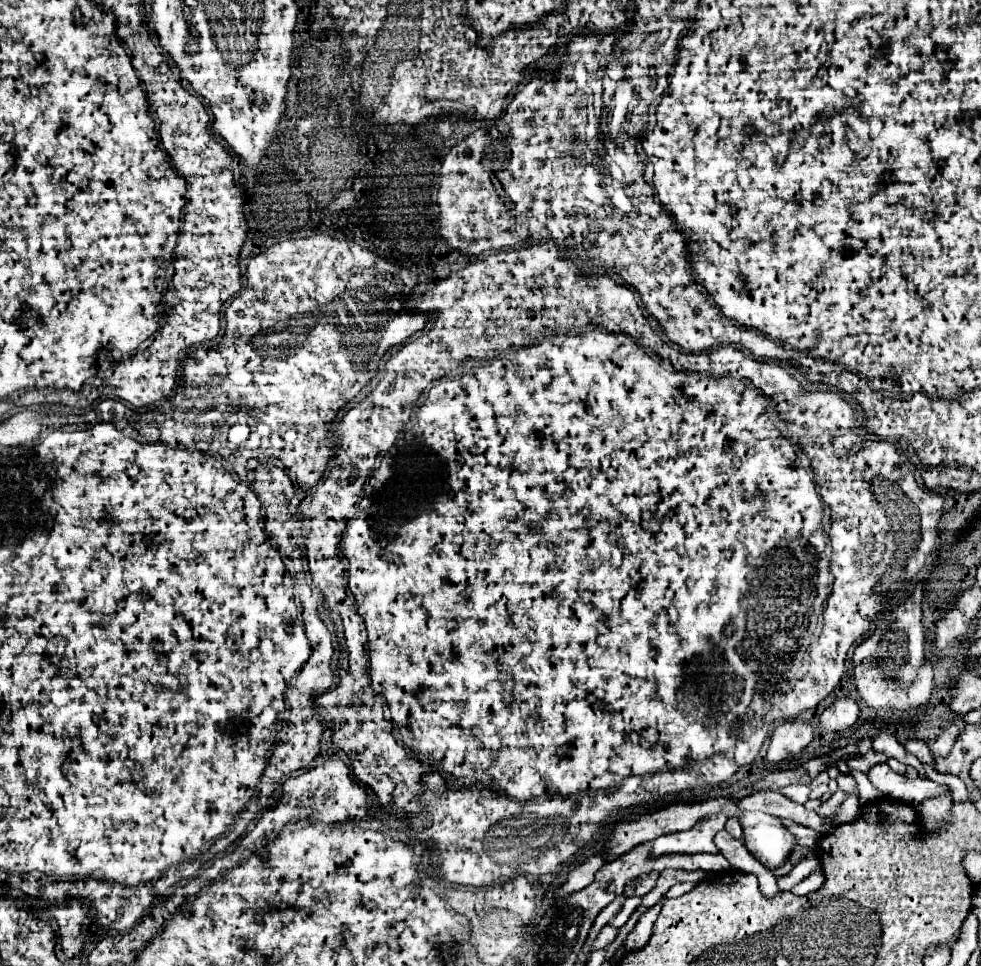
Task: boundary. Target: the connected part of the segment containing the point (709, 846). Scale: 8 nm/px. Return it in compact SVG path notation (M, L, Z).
M712 814L708 818L702 818L694 828L686 832L674 832L666 834L654 840L654 856L662 854L718 854L720 850L712 842L718 830L724 830L726 814Z

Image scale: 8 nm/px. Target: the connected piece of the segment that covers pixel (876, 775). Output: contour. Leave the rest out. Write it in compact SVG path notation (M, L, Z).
M888 764L872 766L866 776L876 786L876 790L880 790L884 796L892 796L894 800L906 802L910 806L918 806L926 798L950 792L946 786L936 784L928 778L908 780L906 776L896 774Z

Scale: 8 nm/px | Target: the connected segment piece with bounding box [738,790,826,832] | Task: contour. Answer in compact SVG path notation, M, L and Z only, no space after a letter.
M758 790L738 802L740 810L760 810L776 818L790 818L796 824L802 824L806 828L814 828L818 832L826 830L822 826L822 820L818 820L818 814L814 810L806 810L802 804L796 804L782 796L776 790Z

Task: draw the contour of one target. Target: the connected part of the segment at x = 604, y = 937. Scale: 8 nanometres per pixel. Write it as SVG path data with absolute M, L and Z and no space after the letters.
M604 926L604 928L600 930L600 934L596 936L596 940L594 940L594 944L592 944L592 950L606 948L606 946L616 938L616 934L618 934L616 928L612 928L612 926Z

